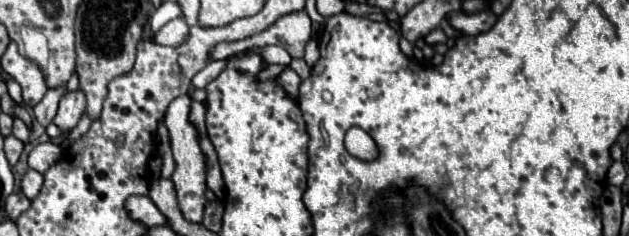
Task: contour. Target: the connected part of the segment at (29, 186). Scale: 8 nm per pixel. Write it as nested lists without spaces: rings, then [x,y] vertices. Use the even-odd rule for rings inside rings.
[[[29,169],[27,175],[25,175],[23,181],[21,181],[21,191],[23,191],[29,199],[33,199],[33,197],[37,197],[41,185],[43,185],[43,175],[41,175],[39,171],[35,171],[35,169]]]

